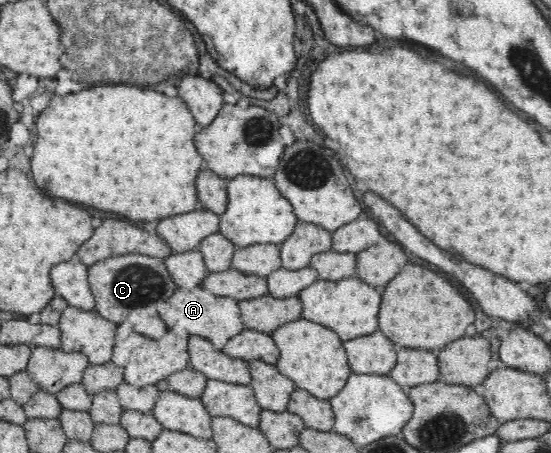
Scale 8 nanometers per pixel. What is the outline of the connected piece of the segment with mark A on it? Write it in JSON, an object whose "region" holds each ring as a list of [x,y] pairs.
{"region":[[[195,287],[190,290],[177,289],[168,300],[156,303],[156,312],[166,323],[167,332],[178,330],[192,336],[201,336],[208,339],[215,349],[221,350],[229,337],[236,336],[245,329],[237,303],[235,298],[218,297]]]}

